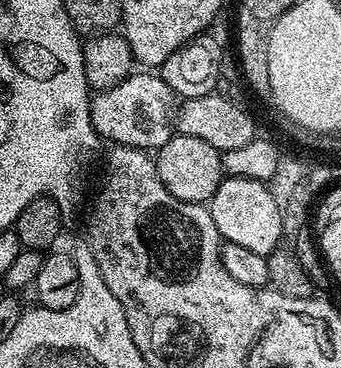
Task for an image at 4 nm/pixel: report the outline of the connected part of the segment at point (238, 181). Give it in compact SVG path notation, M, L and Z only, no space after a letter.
M243 177L222 178L219 189L215 189L209 198L211 221L215 221L215 229L226 243L243 245L246 249L263 256L270 256L278 250L282 242L281 210L275 205L268 186L260 179L244 179Z

